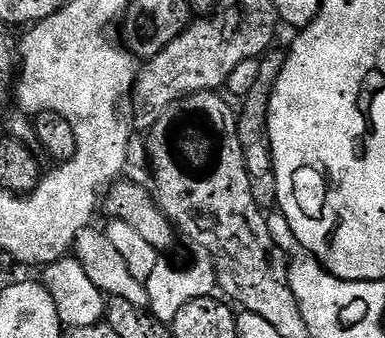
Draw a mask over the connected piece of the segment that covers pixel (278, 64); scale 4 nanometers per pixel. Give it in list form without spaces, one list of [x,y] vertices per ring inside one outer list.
[[[272,49],[259,59],[257,82],[247,95],[242,96],[243,108],[238,108],[239,140],[245,153],[245,169],[249,173],[249,189],[253,189],[253,201],[257,201],[260,209],[271,209],[278,204],[277,177],[273,165],[273,153],[269,141],[269,105],[271,94],[277,85],[277,77],[281,77],[281,69],[287,60],[287,51]]]

